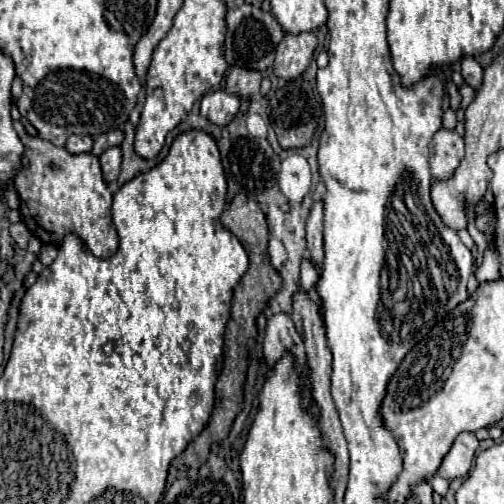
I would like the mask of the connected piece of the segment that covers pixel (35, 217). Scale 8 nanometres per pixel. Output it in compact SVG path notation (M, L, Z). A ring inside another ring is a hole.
M19 121L15 131L25 147L29 165L15 169L13 185L19 193L21 217L27 229L41 241L59 246L65 233L77 233L99 259L111 257L119 247L119 235L111 221L111 191L103 179L99 157L93 153L73 155L47 139L29 137Z

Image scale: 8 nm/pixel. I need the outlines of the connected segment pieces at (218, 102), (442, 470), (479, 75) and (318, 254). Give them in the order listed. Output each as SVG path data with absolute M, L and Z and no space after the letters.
M217 89L203 97L201 115L205 115L217 125L227 125L239 113L239 105L241 105L241 97L227 93L225 89Z
M461 433L455 439L453 449L443 459L443 463L439 467L439 475L447 477L447 479L467 475L477 449L479 449L479 439L475 437L475 433Z
M467 57L467 59L463 59L463 61L461 61L461 75L463 75L465 83L467 83L469 87L473 87L475 91L477 91L477 89L481 87L481 79L483 79L483 69L479 67L479 63L477 63L475 59Z
M313 203L307 217L307 249L311 253L311 263L317 273L321 273L323 259L323 203Z

